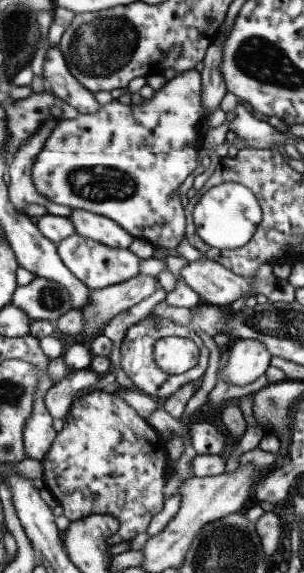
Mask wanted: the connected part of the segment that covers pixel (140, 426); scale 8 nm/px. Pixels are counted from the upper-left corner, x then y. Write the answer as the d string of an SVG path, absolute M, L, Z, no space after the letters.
M108 389L91 391L72 402L66 415L63 429L53 436L53 444L46 459L38 464L44 467L43 480L53 499L63 508L63 515L70 521L77 521L87 515L112 515L119 520L119 530L106 540L109 546L122 541L133 540L136 535L148 530L155 514L164 507L164 491L169 467L165 464L167 447L165 440L135 409L123 403L121 397L111 395Z

